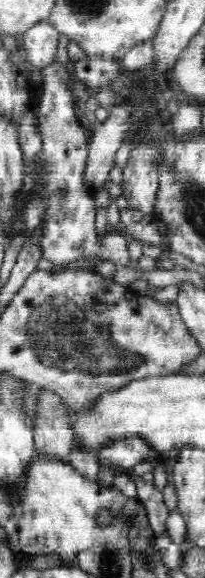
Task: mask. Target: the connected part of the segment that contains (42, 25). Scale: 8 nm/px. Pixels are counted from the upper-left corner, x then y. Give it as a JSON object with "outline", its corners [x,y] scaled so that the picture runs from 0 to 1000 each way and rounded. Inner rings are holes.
{"outline":[[[234,35],[195,36],[112,57],[93,78],[132,90],[132,111],[195,121],[263,111],[288,59]]]}

